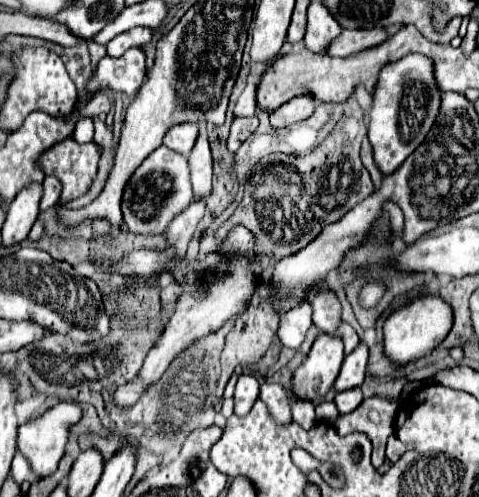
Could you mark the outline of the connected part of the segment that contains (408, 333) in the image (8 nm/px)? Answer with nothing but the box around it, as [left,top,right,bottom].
[384,294,452,364]

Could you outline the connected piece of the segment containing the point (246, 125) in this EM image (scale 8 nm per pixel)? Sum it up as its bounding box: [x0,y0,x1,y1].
[228,116,258,152]

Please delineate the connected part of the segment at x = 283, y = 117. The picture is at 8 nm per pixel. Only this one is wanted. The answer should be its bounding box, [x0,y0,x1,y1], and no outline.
[270,92,318,128]

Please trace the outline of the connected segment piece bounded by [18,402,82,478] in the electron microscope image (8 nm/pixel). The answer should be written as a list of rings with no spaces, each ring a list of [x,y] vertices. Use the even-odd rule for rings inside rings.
[[[60,402],[58,406],[50,408],[44,416],[18,426],[18,452],[22,456],[26,456],[32,472],[38,478],[44,478],[44,476],[50,476],[52,472],[56,472],[58,462],[64,454],[64,446],[68,442],[68,428],[70,428],[70,424],[76,424],[80,420],[80,414],[82,414],[82,410],[74,402]]]

